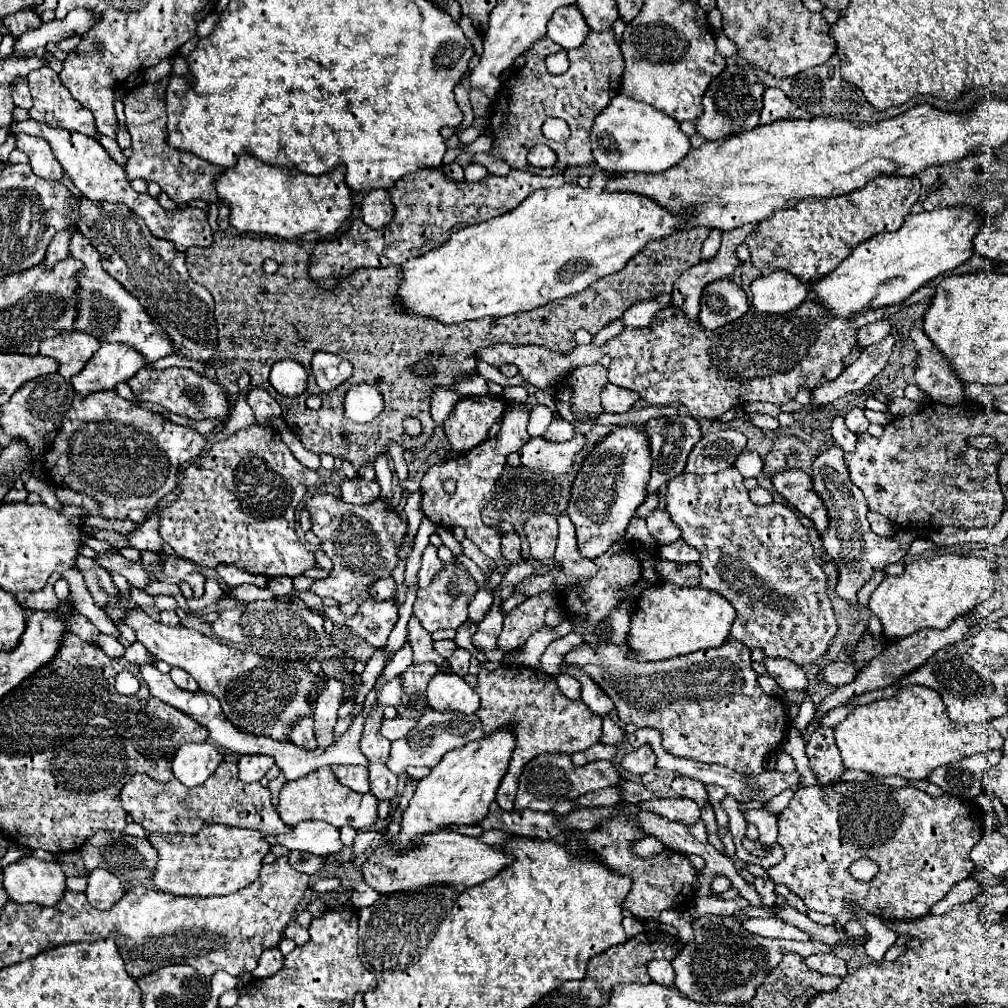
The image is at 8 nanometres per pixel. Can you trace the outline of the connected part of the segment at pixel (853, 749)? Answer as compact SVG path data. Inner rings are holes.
M904 685L890 699L876 699L868 705L852 709L850 715L840 725L834 727L834 737L846 769L858 769L858 771L866 771L882 777L898 775L904 779L926 779L930 771L940 765L948 765L966 755L974 755L990 749L1002 749L1002 735L992 727L992 723L970 725L962 729L954 727L940 695L920 685Z

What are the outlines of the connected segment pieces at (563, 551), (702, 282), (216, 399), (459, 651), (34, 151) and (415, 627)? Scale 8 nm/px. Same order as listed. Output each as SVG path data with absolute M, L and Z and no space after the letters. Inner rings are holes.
M560 515L558 517L560 523L560 537L554 559L556 559L556 569L546 573L546 575L530 575L524 581L518 583L518 587L514 589L516 593L522 595L536 595L542 591L560 591L566 585L576 585L578 581L592 577L598 567L594 565L594 561L582 559L578 555L576 549L576 529L572 527L572 521L568 519L568 515Z
M748 223L740 229L726 231L722 235L722 245L712 259L696 263L688 271L684 271L684 275L680 275L680 279L676 279L674 291L672 291L672 295L674 295L672 305L684 309L684 313L690 319L698 319L702 289L712 281L718 281L718 279L732 275L732 271L740 263L736 257L736 247L740 243L744 243L746 235L754 229L756 229L756 223Z
M170 367L170 369L140 369L130 381L128 385L132 387L134 395L140 401L150 401L156 405L162 405L164 409L168 409L170 413L194 419L194 421L202 421L202 419L226 419L230 413L228 407L228 395L224 391L224 387L220 387L220 383L192 371L192 369L180 369L180 367Z
M457 647L456 651L450 656L448 662L452 667L452 671L460 677L464 677L468 674L468 668L470 665L471 653L462 648Z
M16 135L16 147L28 155L32 171L44 179L60 181L64 177L64 169L58 159L52 155L52 147L44 143L44 139L34 139L28 135Z
M410 617L408 631L410 631L410 645L414 649L414 661L416 663L430 663L430 661L438 663L440 657L436 655L432 647L432 637L420 627L420 621L416 617Z

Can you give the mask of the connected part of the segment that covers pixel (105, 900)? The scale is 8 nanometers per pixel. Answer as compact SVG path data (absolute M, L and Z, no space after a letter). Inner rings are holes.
M94 869L88 875L88 887L84 891L88 903L96 909L110 909L122 895L124 887L116 875L106 869Z

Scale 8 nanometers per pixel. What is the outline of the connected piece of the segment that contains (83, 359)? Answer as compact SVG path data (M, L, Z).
M62 331L56 337L44 339L44 343L40 343L40 355L56 359L60 363L58 373L64 379L70 379L84 369L98 347L100 343L90 335L80 331Z

